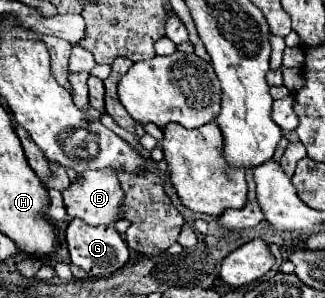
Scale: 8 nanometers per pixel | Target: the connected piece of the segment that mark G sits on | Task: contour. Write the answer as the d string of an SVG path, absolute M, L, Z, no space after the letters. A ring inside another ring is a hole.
M76 218L76 220L70 222L70 226L66 230L66 242L68 242L68 250L70 250L72 264L80 266L82 270L86 270L94 278L112 276L130 258L130 250L128 250L126 242L124 242L124 238L116 232L114 226L94 226L92 228L86 222L80 222Z

